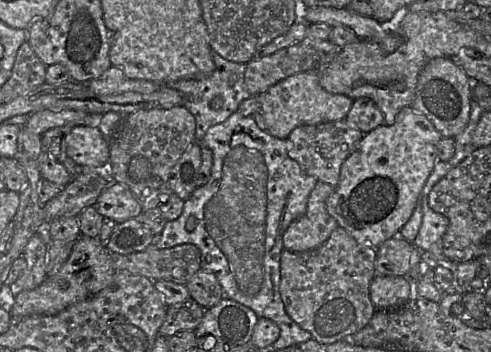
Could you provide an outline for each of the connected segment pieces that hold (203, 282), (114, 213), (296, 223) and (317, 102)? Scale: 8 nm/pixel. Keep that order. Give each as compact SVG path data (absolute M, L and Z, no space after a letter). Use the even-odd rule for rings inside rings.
M200 269L186 283L190 296L204 309L215 306L224 298L224 291L214 273Z
M111 182L100 194L94 205L104 218L120 224L132 218L138 219L141 206L131 190L120 183Z
M316 183L309 195L304 214L295 219L284 232L284 249L305 252L317 248L329 238L338 227L326 206L333 190L334 187L328 183Z
M303 72L292 75L258 95L260 110L267 124L266 131L280 139L301 125L318 125L346 119L354 100L342 94L329 93L319 82L320 72Z

